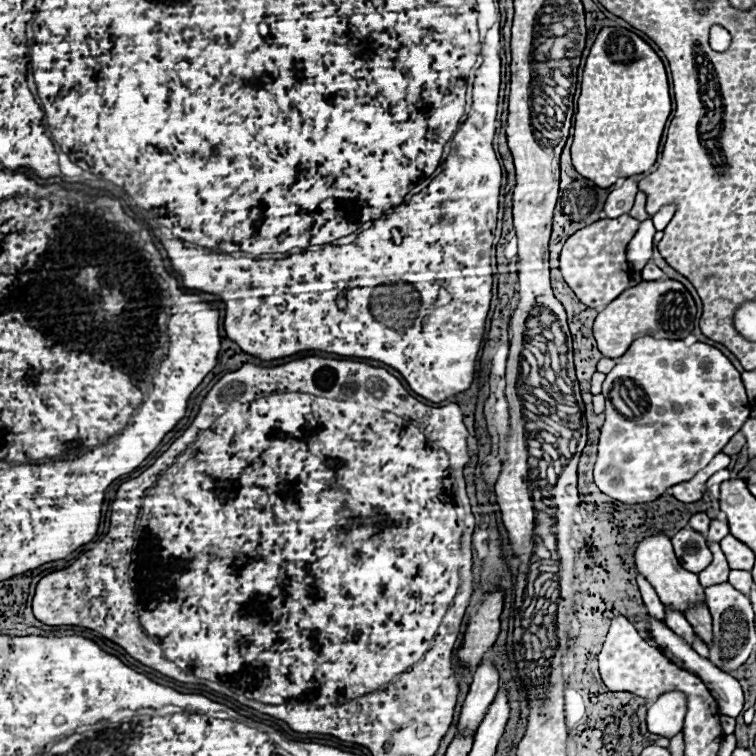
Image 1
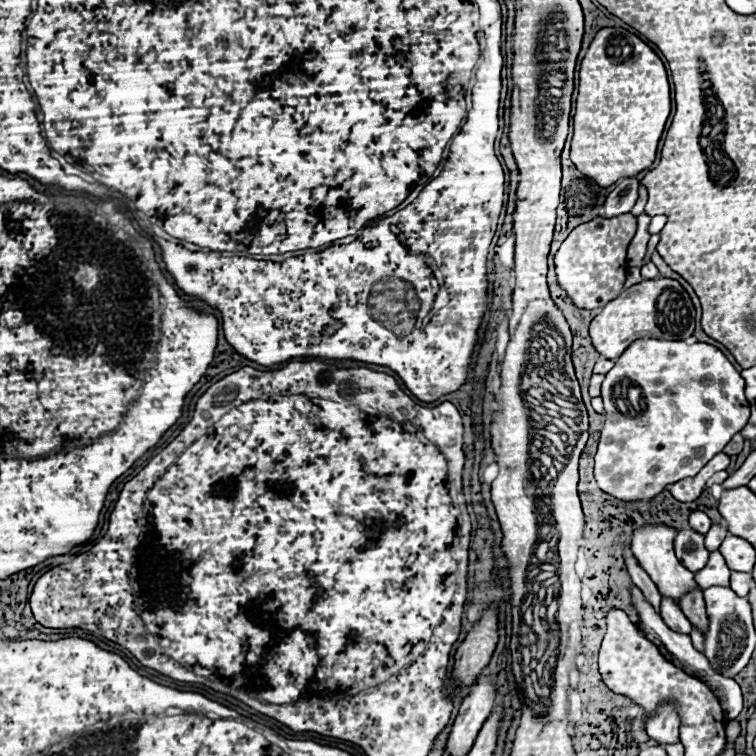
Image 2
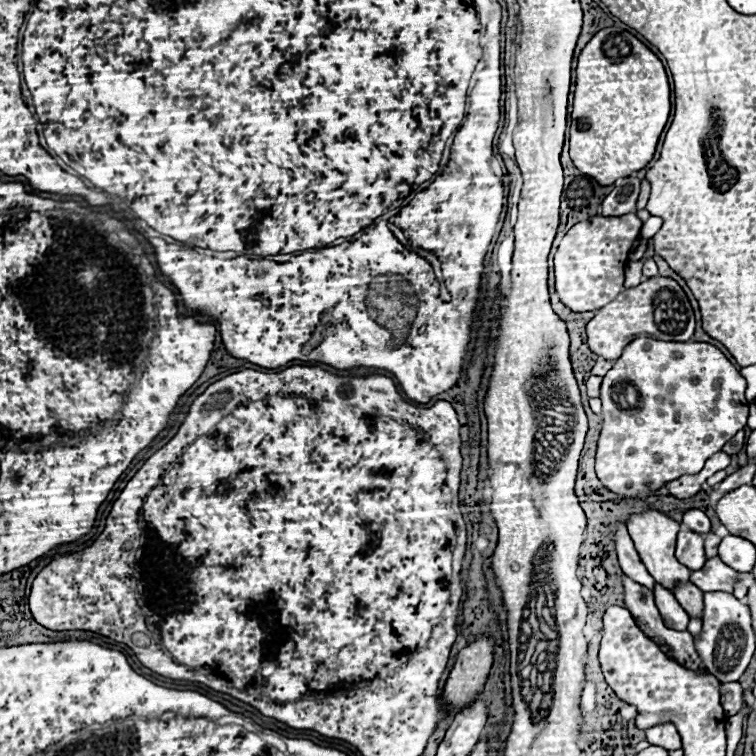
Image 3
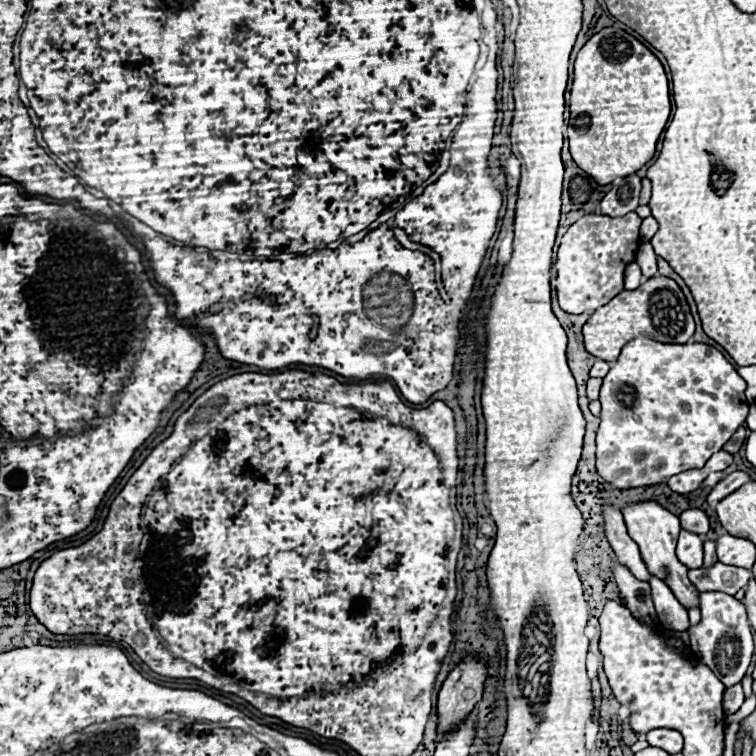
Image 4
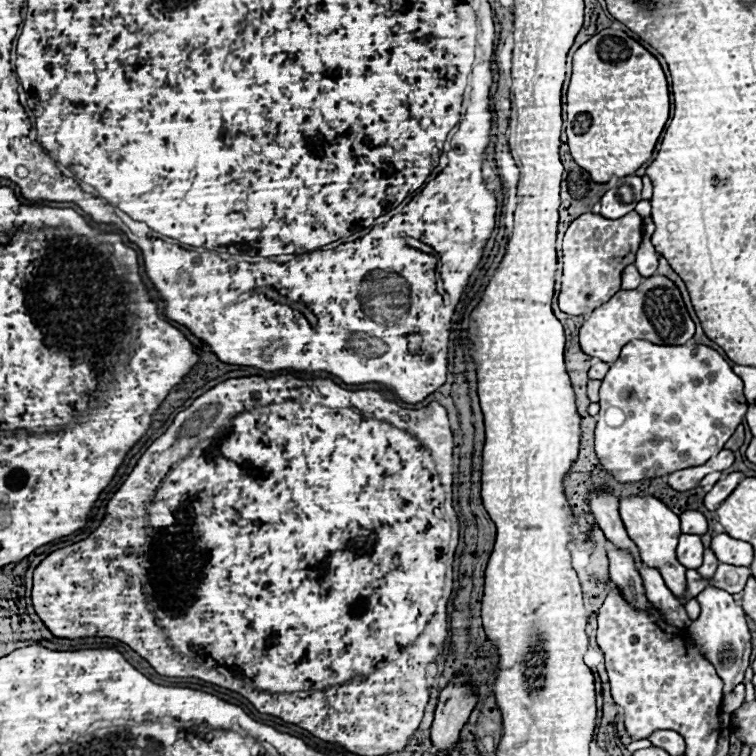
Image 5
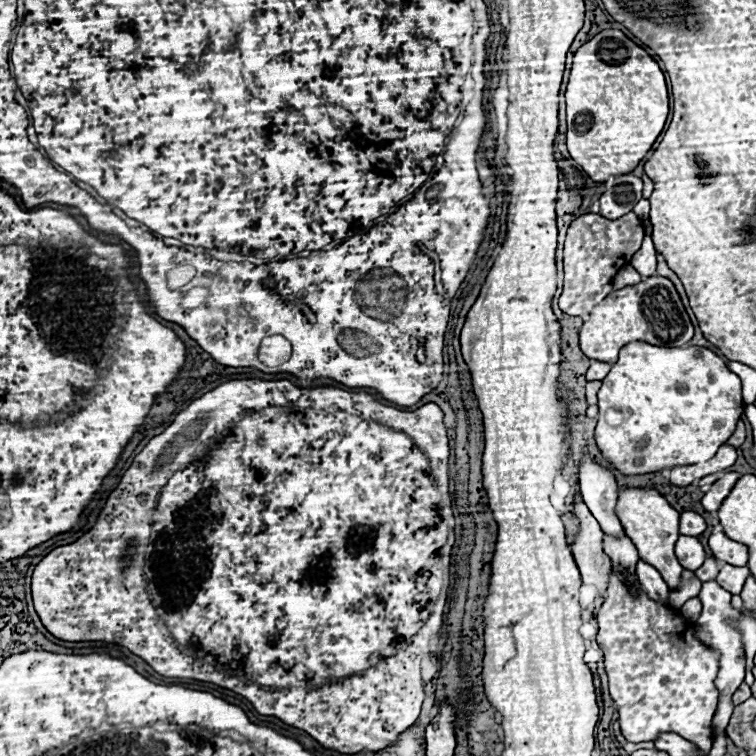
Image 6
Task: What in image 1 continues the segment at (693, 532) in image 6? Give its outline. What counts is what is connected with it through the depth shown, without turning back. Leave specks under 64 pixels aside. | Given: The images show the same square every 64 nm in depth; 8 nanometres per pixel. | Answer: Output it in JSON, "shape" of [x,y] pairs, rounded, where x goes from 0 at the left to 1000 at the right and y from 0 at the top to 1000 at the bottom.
{"shape":[[[923,677],[913,685],[913,698],[918,698],[921,704],[929,704],[934,706],[937,704],[937,696],[939,696],[939,685],[931,680],[931,677]]]}

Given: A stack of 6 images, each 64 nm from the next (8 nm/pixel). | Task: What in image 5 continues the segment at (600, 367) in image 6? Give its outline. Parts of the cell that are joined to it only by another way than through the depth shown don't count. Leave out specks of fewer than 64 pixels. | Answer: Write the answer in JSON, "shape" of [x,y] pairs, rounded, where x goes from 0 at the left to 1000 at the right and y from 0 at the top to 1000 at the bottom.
{"shape":[[[788,476],[788,479],[783,481],[783,487],[778,489],[778,500],[780,500],[780,503],[796,503],[796,500],[802,497],[804,487],[807,487],[807,481],[802,481],[802,479],[794,479],[794,476]]]}

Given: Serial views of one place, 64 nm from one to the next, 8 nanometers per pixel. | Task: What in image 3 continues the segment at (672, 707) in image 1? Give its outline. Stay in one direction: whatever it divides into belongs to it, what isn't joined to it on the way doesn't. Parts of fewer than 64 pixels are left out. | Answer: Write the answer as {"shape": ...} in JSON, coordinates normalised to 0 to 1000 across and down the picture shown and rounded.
{"shape":[[[873,958],[873,960],[854,966],[854,979],[860,984],[870,984],[873,989],[881,989],[881,992],[902,989],[902,979],[899,979],[899,971],[894,968],[892,958]]]}

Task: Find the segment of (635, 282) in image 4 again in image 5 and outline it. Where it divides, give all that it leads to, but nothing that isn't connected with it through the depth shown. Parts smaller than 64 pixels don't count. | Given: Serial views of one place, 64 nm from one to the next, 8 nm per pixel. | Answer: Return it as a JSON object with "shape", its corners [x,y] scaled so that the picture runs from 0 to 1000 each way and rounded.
{"shape":[[[839,349],[828,352],[825,360],[823,360],[823,384],[836,384],[836,381],[841,381],[841,378],[847,376],[847,370],[849,370],[849,365],[844,362],[841,352],[839,352]]]}

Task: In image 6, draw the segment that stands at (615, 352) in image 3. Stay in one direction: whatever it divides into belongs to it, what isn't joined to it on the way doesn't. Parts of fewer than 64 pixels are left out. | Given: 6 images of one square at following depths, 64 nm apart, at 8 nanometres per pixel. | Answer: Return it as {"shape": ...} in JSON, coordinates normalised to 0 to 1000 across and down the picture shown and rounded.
{"shape":[[[878,365],[852,368],[847,376],[828,378],[807,386],[796,402],[788,402],[778,415],[767,437],[767,460],[780,476],[796,476],[812,481],[823,458],[839,450],[854,450],[857,455],[876,455],[881,460],[905,458],[915,450],[918,431],[899,399],[892,376]]]}

